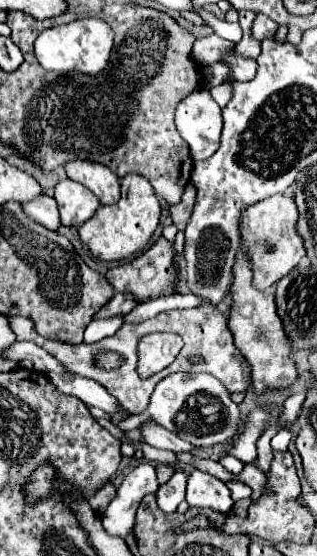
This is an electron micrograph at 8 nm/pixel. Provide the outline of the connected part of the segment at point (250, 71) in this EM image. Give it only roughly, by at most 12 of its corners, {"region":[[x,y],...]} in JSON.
{"region":[[227,54],[237,82],[249,82],[257,74],[255,60]]}

